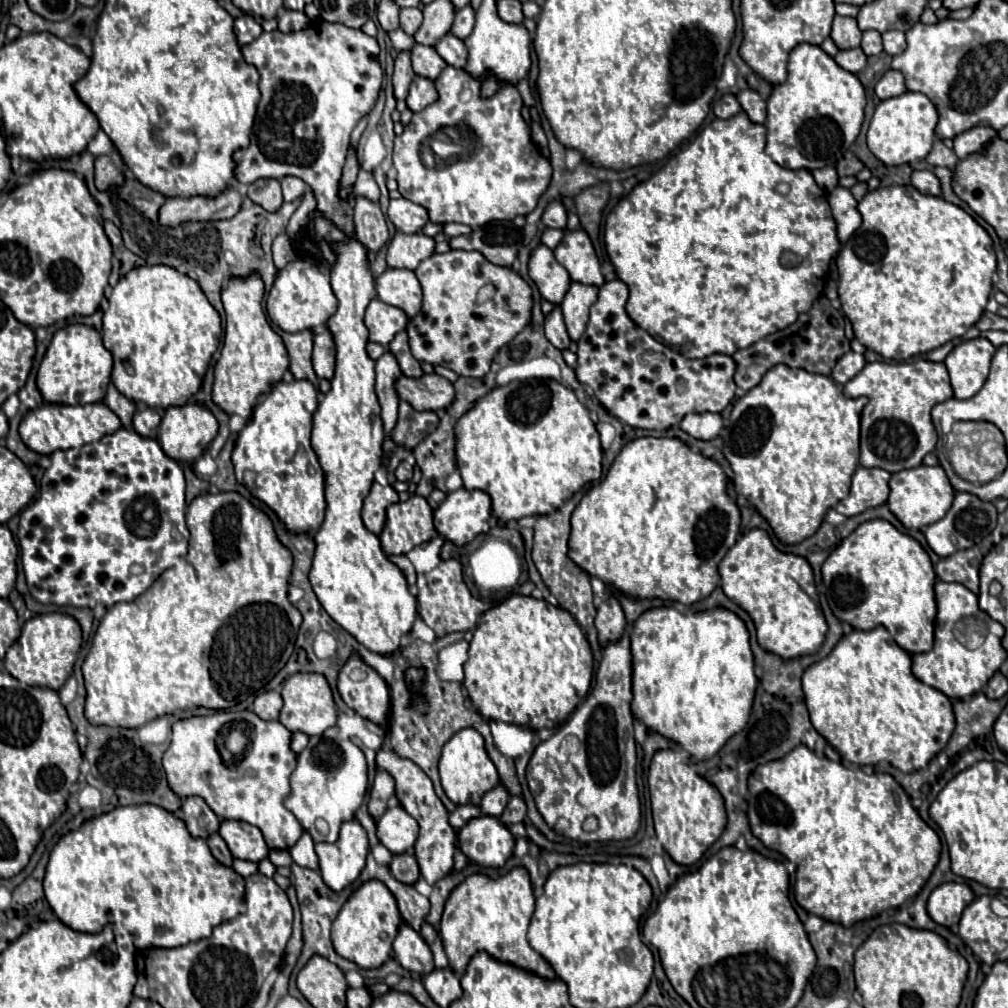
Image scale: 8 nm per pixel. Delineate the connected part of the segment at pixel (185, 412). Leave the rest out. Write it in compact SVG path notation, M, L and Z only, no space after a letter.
M185 403L185 405L177 405L177 407L169 407L165 409L165 415L161 419L161 425L159 425L159 443L163 447L163 451L185 463L185 461L195 461L201 451L205 451L211 443L211 439L217 435L217 419L215 415L205 407L205 405L199 405L199 403Z

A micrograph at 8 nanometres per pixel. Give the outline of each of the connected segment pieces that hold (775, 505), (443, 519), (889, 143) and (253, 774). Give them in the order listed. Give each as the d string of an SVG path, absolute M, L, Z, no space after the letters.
M787 365L769 369L761 383L733 405L729 437L723 445L723 455L735 473L731 489L749 499L783 543L799 543L811 537L827 509L835 507L849 493L851 475L859 461L859 415L863 407L865 397L845 397L831 377Z
M465 487L447 493L445 501L435 509L435 529L455 545L473 541L475 535L489 531L491 497L485 491L469 491Z
M905 91L901 97L891 97L889 101L881 101L875 109L867 131L867 145L871 153L881 159L885 165L903 165L915 163L927 157L933 147L937 127L937 109L935 105L923 95Z
M245 709L245 711L215 711L213 715L205 715L205 717L181 719L181 721L177 721L177 723L173 723L171 743L169 743L169 749L167 749L165 755L163 755L163 769L165 769L165 775L167 775L169 787L171 787L179 797L199 795L199 797L203 797L203 799L207 801L207 805L217 813L219 819L237 819L237 821L245 821L245 823L251 823L251 825L259 827L269 849L291 849L291 847L297 843L297 839L301 837L303 827L301 827L299 819L285 807L285 799L287 799L289 793L291 793L289 775L293 773L295 763L297 763L297 757L295 757L295 753L293 753L291 747L289 747L289 737L291 737L291 731L287 731L279 721L261 721L261 717L257 717L253 711L247 711L247 709Z

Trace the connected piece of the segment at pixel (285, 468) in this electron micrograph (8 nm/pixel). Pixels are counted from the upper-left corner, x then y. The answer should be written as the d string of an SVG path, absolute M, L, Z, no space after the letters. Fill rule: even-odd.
M309 379L273 383L269 391L259 397L249 421L239 431L239 437L235 441L235 449L231 455L237 481L243 483L259 501L267 503L279 515L285 527L295 533L307 533L311 527L317 529L325 513L325 473L309 441L311 419L315 409L317 409L317 389L313 387Z

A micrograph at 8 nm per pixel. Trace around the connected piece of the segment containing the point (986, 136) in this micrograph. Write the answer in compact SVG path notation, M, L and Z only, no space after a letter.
M973 127L953 139L955 155L961 159L961 157L969 157L969 153L981 153L981 149L985 149L985 145L993 141L993 137L997 137L995 129Z

